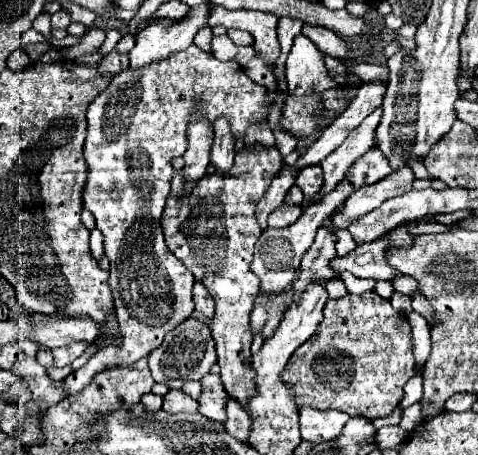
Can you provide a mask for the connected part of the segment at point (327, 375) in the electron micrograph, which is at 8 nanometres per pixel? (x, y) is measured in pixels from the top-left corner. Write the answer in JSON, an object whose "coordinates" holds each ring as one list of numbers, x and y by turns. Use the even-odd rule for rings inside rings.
{"coordinates":[[366,291,362,295,346,295,342,299,328,299,324,307,324,319,320,321,316,333,312,339,308,339,308,343,302,343,302,347,294,351,280,377,290,387,290,393,298,405,304,403,322,411,336,409,348,413,350,417,386,417,398,407,404,397,406,381,416,373,412,347,414,343,408,319,396,313,388,299,382,299,374,291]]}

